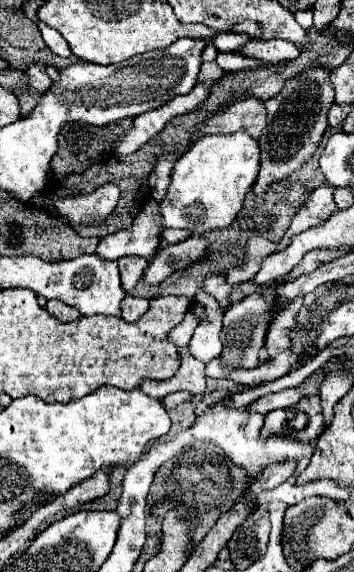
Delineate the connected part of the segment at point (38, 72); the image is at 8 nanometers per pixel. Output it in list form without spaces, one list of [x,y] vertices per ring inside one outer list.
[[[33,63],[25,69],[25,81],[27,81],[29,93],[45,93],[47,87],[51,85],[51,77],[47,75],[45,67],[37,65],[37,63]]]

